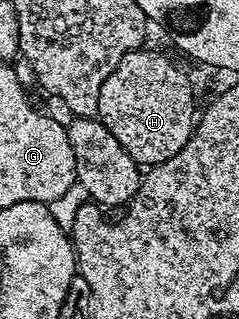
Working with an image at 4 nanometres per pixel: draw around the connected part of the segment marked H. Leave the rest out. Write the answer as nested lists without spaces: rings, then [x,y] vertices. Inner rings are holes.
[[[142,46],[127,54],[111,70],[103,90],[99,90],[96,119],[115,134],[119,146],[135,158],[137,165],[156,166],[167,162],[167,158],[175,158],[191,138],[195,127],[193,84],[171,57],[147,49]]]

